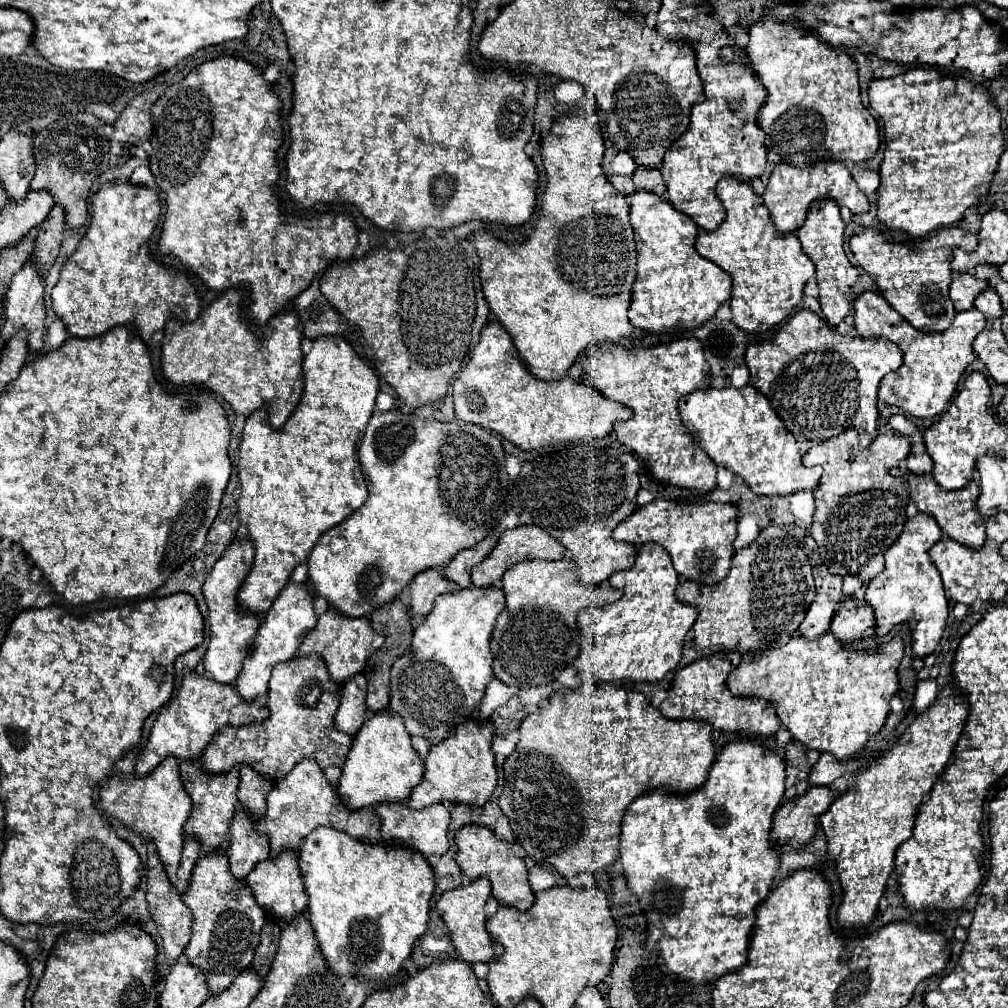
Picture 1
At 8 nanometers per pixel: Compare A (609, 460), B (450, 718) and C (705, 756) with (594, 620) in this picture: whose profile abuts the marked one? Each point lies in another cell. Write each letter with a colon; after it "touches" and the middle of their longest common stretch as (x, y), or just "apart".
A: touches (626, 569)
B: apart
C: touches (610, 683)

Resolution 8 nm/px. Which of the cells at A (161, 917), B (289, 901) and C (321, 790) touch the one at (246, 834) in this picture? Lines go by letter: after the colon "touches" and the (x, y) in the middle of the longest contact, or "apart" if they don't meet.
A: apart
B: touches (255, 865)
C: touches (265, 835)

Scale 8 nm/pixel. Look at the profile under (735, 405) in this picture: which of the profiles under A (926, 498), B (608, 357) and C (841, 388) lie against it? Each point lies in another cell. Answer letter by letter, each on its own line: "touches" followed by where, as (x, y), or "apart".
A: apart
B: touches (687, 427)
C: touches (773, 408)

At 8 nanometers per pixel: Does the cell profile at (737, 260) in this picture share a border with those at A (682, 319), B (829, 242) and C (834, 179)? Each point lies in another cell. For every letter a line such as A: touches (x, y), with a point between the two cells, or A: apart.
A: touches (714, 263)
B: touches (806, 253)
C: touches (773, 220)

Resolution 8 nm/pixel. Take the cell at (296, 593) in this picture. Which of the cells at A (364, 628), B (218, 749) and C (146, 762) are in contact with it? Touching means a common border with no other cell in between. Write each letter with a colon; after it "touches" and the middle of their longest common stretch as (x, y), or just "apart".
A: touches (306, 634)
B: touches (272, 672)
C: touches (244, 697)

